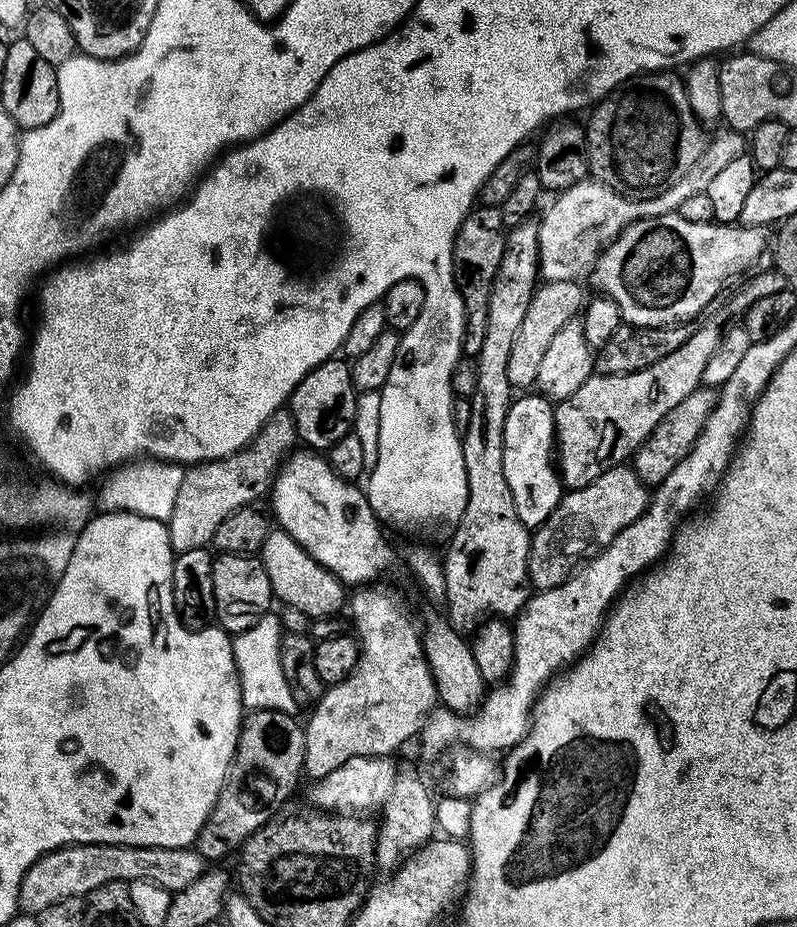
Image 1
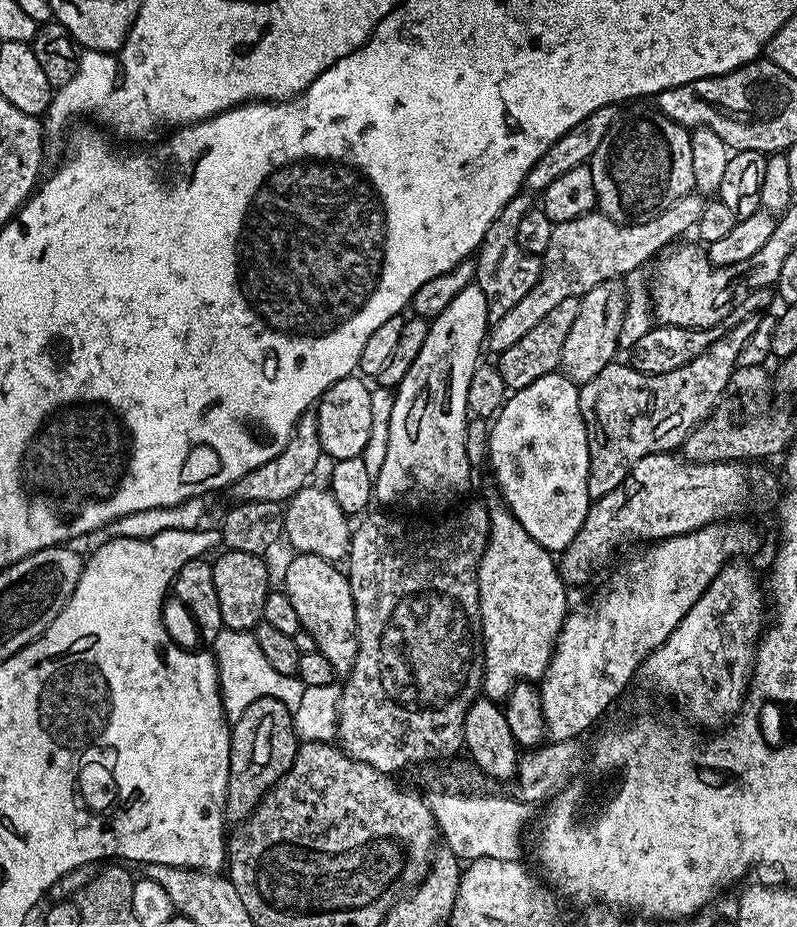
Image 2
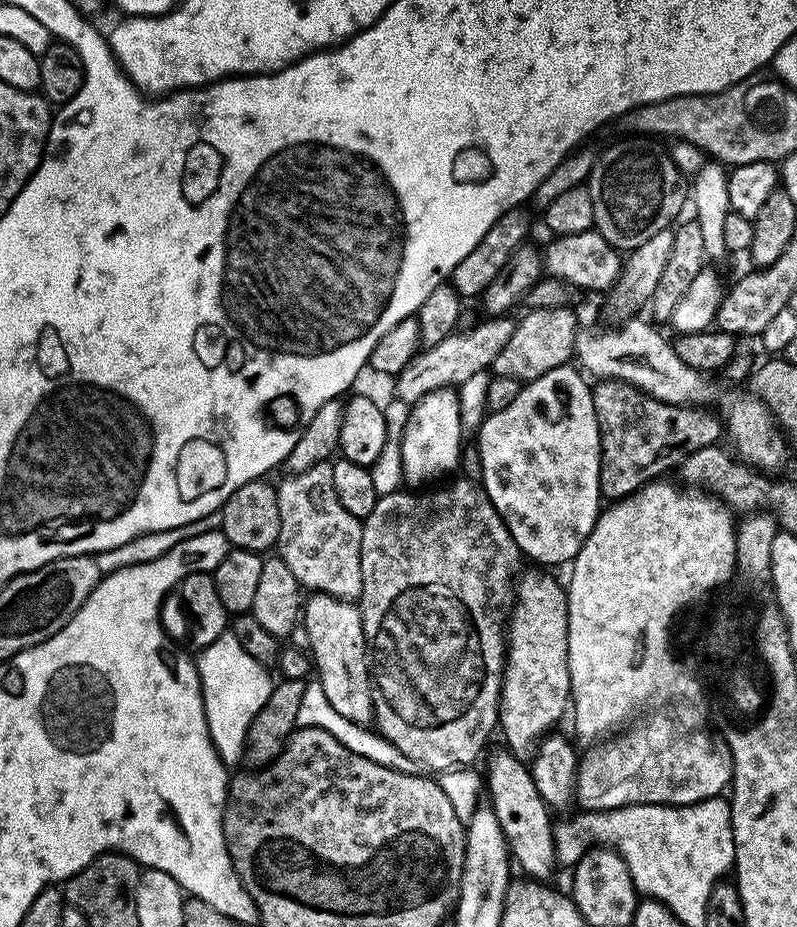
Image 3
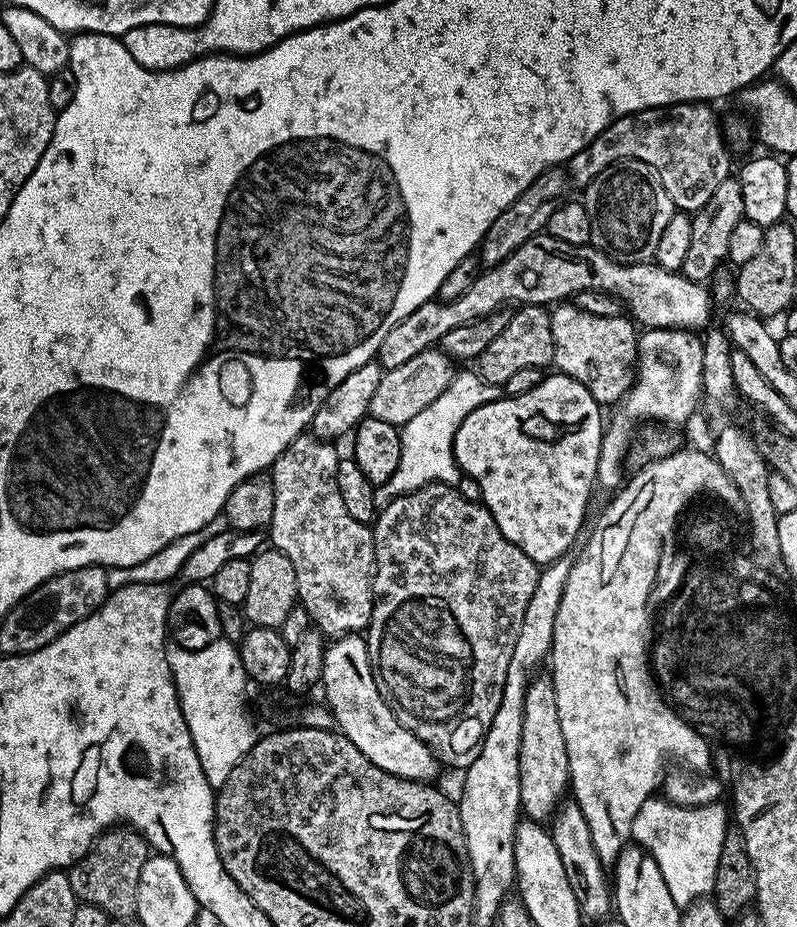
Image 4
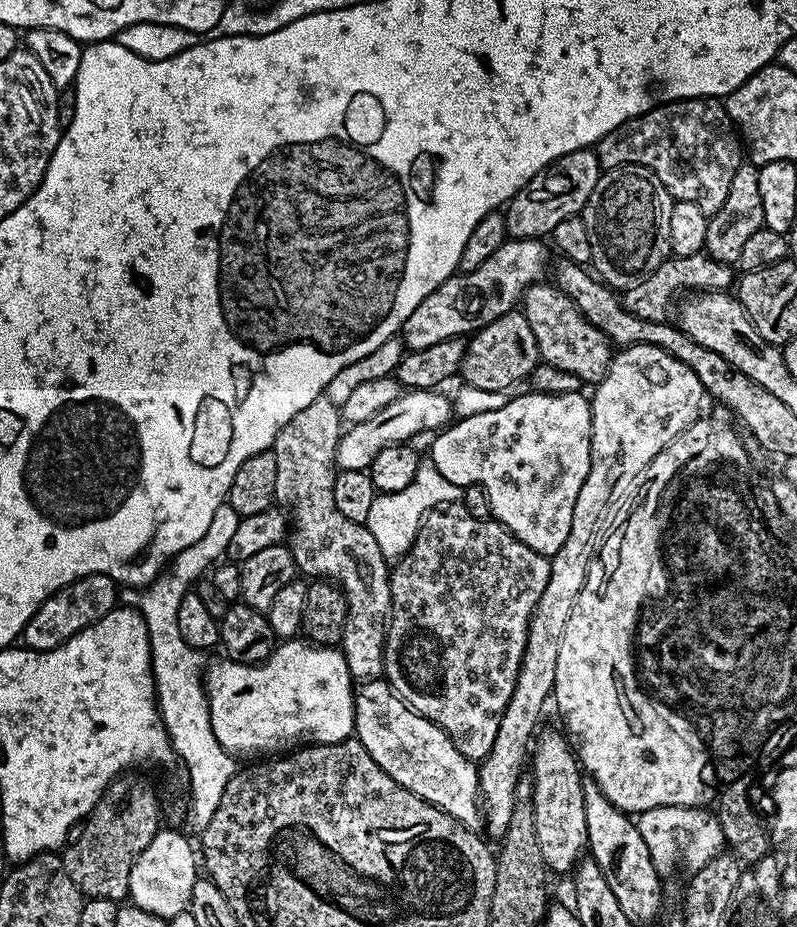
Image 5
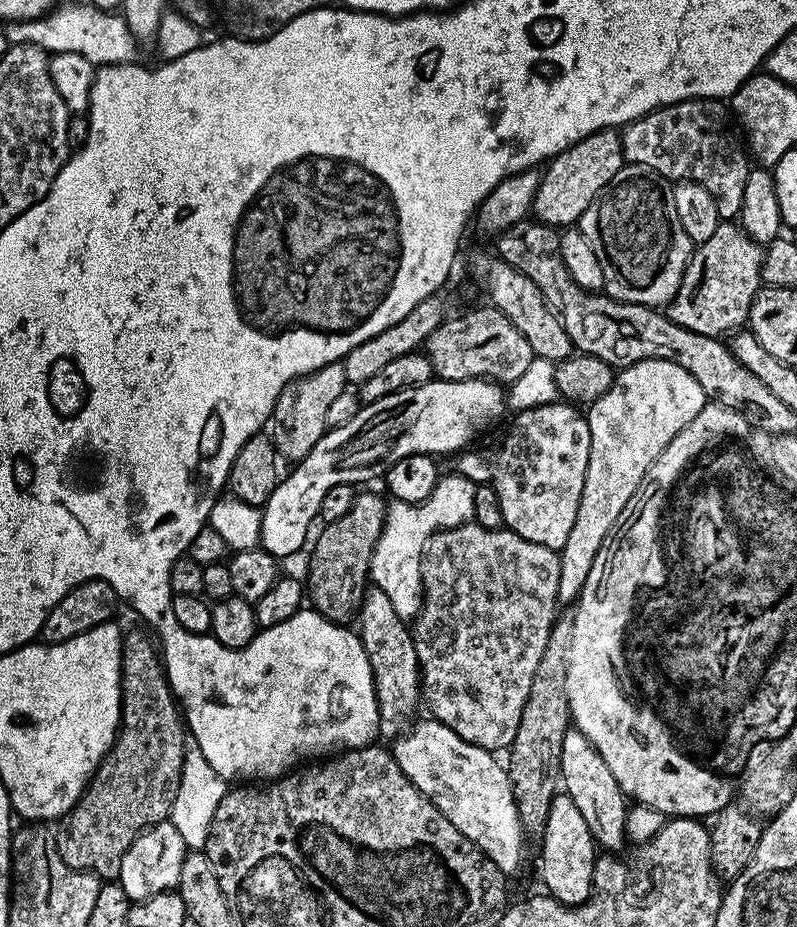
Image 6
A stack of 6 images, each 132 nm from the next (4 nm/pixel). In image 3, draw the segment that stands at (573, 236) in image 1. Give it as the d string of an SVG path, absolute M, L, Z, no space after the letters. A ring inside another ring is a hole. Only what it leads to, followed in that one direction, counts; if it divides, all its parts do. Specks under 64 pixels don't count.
M511 315L494 316L481 319L481 324L473 326L469 332L457 330L433 348L424 348L421 356L416 356L395 377L395 399L404 401L411 406L424 395L439 388L459 386L474 374L491 369L494 358L502 354L506 342L510 342L510 334L514 334L516 320Z

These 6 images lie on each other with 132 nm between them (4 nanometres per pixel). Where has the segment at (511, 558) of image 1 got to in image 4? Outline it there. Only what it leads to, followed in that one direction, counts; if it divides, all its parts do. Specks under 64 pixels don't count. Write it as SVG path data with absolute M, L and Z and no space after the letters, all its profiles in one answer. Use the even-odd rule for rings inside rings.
M533 679L526 690L526 706L522 714L522 750L520 751L520 807L527 819L548 822L557 815L569 791L566 738L562 738L562 722L558 722L558 702L554 698L551 679Z

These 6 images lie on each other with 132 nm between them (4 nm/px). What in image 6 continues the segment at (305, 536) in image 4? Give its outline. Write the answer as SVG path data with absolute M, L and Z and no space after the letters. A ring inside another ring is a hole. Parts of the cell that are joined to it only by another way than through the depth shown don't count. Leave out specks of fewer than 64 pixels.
M343 363L327 364L310 374L300 376L290 381L282 390L278 402L272 411L270 421L270 435L277 453L291 462L299 462L318 446L318 442L328 431L326 414L333 405L334 398L342 394L349 387L346 370ZM375 586L369 587L364 595L358 617L359 624L358 635L366 650L366 658L370 658L381 725L385 729L407 729L416 707L422 704L420 663L409 625L396 613L390 598L386 598L386 594L382 594L382 590Z

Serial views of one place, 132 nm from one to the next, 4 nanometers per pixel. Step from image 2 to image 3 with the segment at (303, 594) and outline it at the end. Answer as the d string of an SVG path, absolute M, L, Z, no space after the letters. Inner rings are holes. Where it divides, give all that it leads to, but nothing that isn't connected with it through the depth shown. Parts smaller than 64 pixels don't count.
M324 592L309 595L302 604L302 627L310 638L310 653L314 676L326 692L327 701L354 723L371 725L374 720L372 694L374 685L370 675L370 661L364 646L364 631L360 609L353 601L339 600Z

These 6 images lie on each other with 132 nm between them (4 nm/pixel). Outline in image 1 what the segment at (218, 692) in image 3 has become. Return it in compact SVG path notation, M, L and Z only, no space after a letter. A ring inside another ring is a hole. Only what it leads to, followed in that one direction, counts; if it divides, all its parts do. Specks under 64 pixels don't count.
M279 615L263 616L250 630L235 633L232 649L236 655L236 670L240 673L240 687L244 693L244 707L248 710L278 710L289 714L297 711L298 705L290 686L286 682L286 674L282 674L280 661L280 639L282 625Z

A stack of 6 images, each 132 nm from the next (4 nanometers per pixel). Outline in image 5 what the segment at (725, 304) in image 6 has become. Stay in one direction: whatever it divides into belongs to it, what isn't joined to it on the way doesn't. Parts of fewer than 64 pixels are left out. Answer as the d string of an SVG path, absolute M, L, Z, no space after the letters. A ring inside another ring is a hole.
M699 252L693 256L672 256L654 270L642 282L638 282L633 288L625 288L622 292L624 309L646 322L655 324L665 323L669 319L668 303L675 298L676 292L683 294L699 294L701 292L719 292L733 287L733 269L729 265L718 262L712 256Z

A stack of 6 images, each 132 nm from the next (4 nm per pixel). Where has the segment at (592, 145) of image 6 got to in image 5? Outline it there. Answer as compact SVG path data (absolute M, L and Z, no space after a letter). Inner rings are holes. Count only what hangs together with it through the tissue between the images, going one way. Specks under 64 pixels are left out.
M579 148L565 156L559 156L553 164L546 167L503 209L506 218L506 230L514 240L538 240L551 237L554 226L562 222L562 218L570 218L583 213L586 202L590 198L590 190L598 182L601 174L600 163L592 148Z

